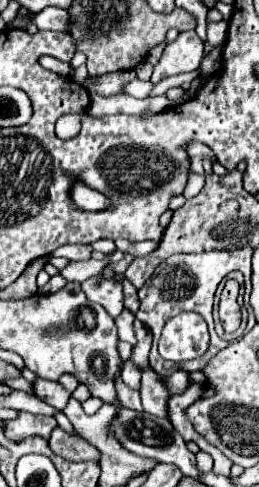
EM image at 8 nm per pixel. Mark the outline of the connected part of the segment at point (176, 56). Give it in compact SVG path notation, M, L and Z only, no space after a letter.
M194 30L180 32L180 36L174 42L168 42L160 62L154 66L154 74L150 80L156 84L166 76L198 70L202 56L204 42L198 38L198 34Z

